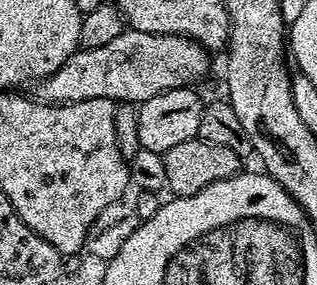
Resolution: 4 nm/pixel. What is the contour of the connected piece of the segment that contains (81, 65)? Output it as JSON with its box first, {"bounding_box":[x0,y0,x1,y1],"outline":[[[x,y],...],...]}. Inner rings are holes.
{"bounding_box":[34,30,210,106],"outline":[[[126,30],[122,34],[118,34],[118,38],[106,42],[106,46],[98,46],[97,48],[80,48],[73,56],[66,58],[66,62],[62,62],[62,66],[58,66],[58,70],[53,76],[47,76],[46,79],[39,81],[39,83],[35,85],[34,91],[37,92],[35,95],[45,104],[73,104],[74,102],[82,102],[83,100],[89,100],[90,98],[106,98],[113,102],[127,102],[139,106],[143,104],[145,100],[154,98],[154,94],[162,94],[171,88],[182,88],[195,85],[197,83],[195,80],[202,79],[208,72],[208,56],[210,56],[209,49],[203,48],[198,41],[191,40],[188,36],[175,36],[174,34],[166,34],[163,36],[162,34],[154,34],[153,32],[134,32]]]}

